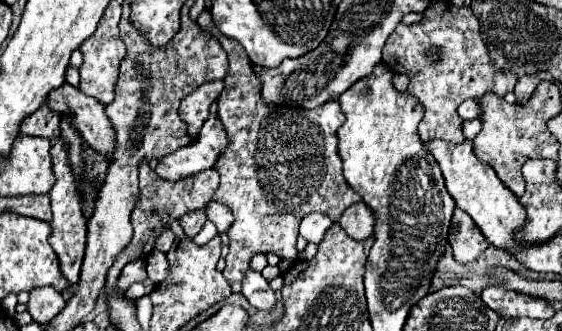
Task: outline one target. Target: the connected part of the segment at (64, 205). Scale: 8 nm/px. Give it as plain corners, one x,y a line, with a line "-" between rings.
61,140
57,144
53,144
51,156
53,156
53,172
55,172
57,182
51,188
51,192
49,192
49,196
51,196
51,208
53,208
49,244
51,244
51,248
55,250
55,254
59,258
61,272
67,278
67,282
79,282
79,270
81,270
81,262
83,262
83,254
85,254
87,218
83,216
81,196
77,192
77,184
75,184
75,178
73,178
71,168
69,168
69,160
67,160
67,154
65,154
65,144

